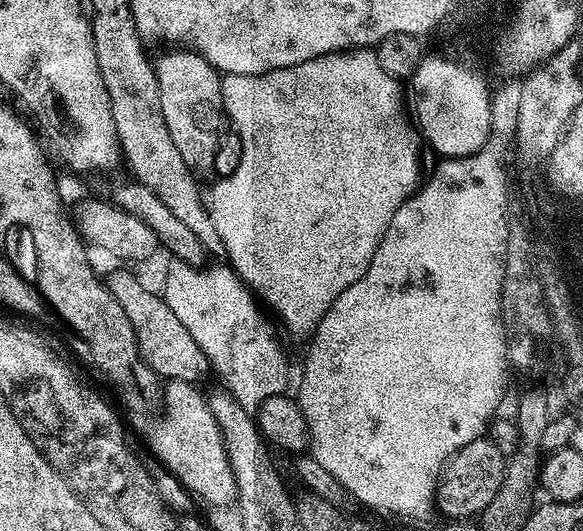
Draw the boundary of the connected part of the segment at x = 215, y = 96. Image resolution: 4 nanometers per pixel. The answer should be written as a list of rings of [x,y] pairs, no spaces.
[[[176,46],[173,52],[164,52],[155,57],[154,67],[158,78],[158,94],[162,98],[162,118],[166,118],[166,130],[170,130],[170,139],[182,154],[182,162],[193,173],[208,172],[216,160],[216,151],[220,148],[220,131],[226,128],[224,95],[222,94],[222,76],[205,56],[187,46]]]

